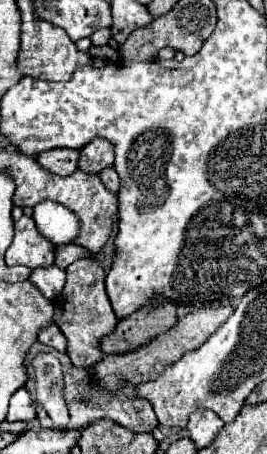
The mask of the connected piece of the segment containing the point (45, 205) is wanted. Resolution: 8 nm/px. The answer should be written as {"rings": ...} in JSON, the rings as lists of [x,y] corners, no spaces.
{"rings":[[[51,200],[39,202],[33,208],[33,220],[39,232],[57,246],[71,244],[79,234],[77,216],[71,214],[71,210],[61,206],[59,202],[51,202]]]}

